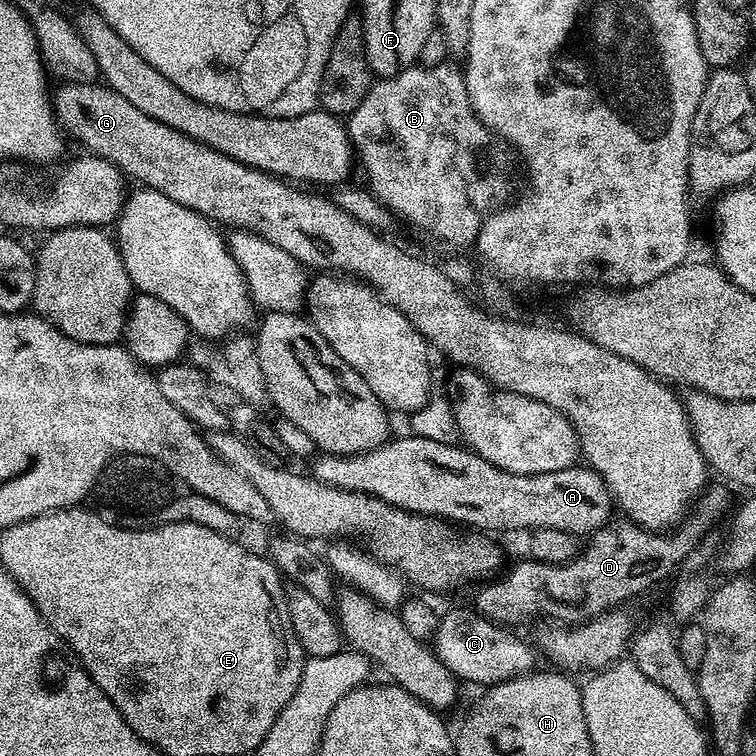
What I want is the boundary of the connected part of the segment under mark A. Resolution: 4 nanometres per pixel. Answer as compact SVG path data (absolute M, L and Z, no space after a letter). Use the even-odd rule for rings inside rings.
M406 434L401 440L392 438L379 444L374 450L359 452L353 456L317 455L311 461L313 464L310 475L312 479L320 480L326 486L334 486L338 490L347 492L364 492L382 501L383 504L401 508L403 512L418 516L434 516L445 522L457 520L460 524L469 524L472 527L469 529L483 530L488 534L512 532L515 528L525 528L525 530L549 528L550 530L566 530L578 538L584 538L604 527L613 515L611 514L614 512L612 495L608 492L606 482L592 468L573 466L527 476L502 470L486 462L486 458L482 458L477 452L471 450L465 451L464 460L460 460L460 448L459 443L434 442L429 438ZM443 468L444 476L439 476Z

